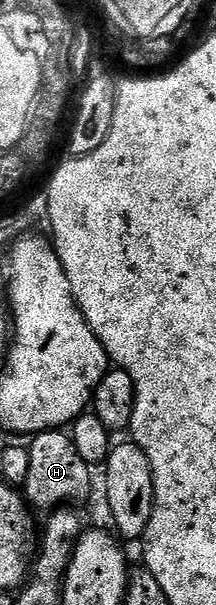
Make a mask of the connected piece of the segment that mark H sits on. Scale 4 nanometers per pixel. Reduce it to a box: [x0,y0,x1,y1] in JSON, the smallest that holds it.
[23,430,93,510]

